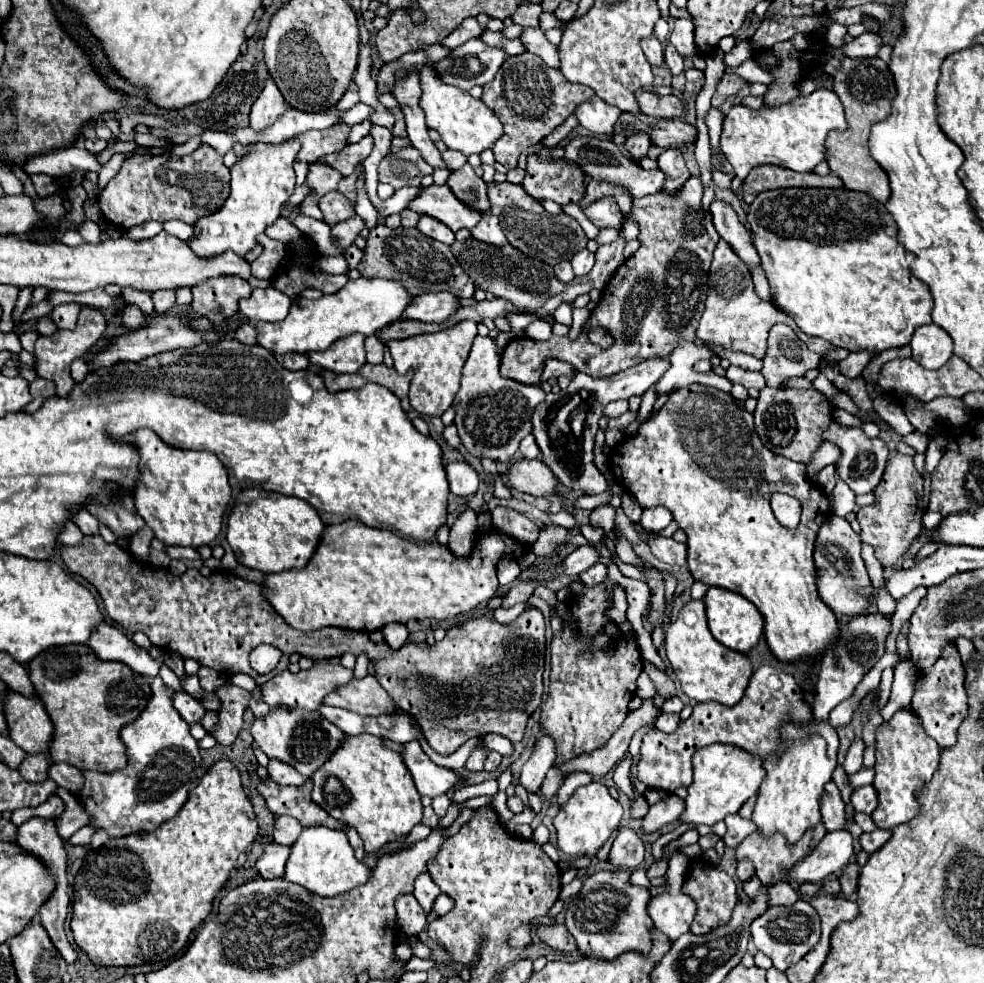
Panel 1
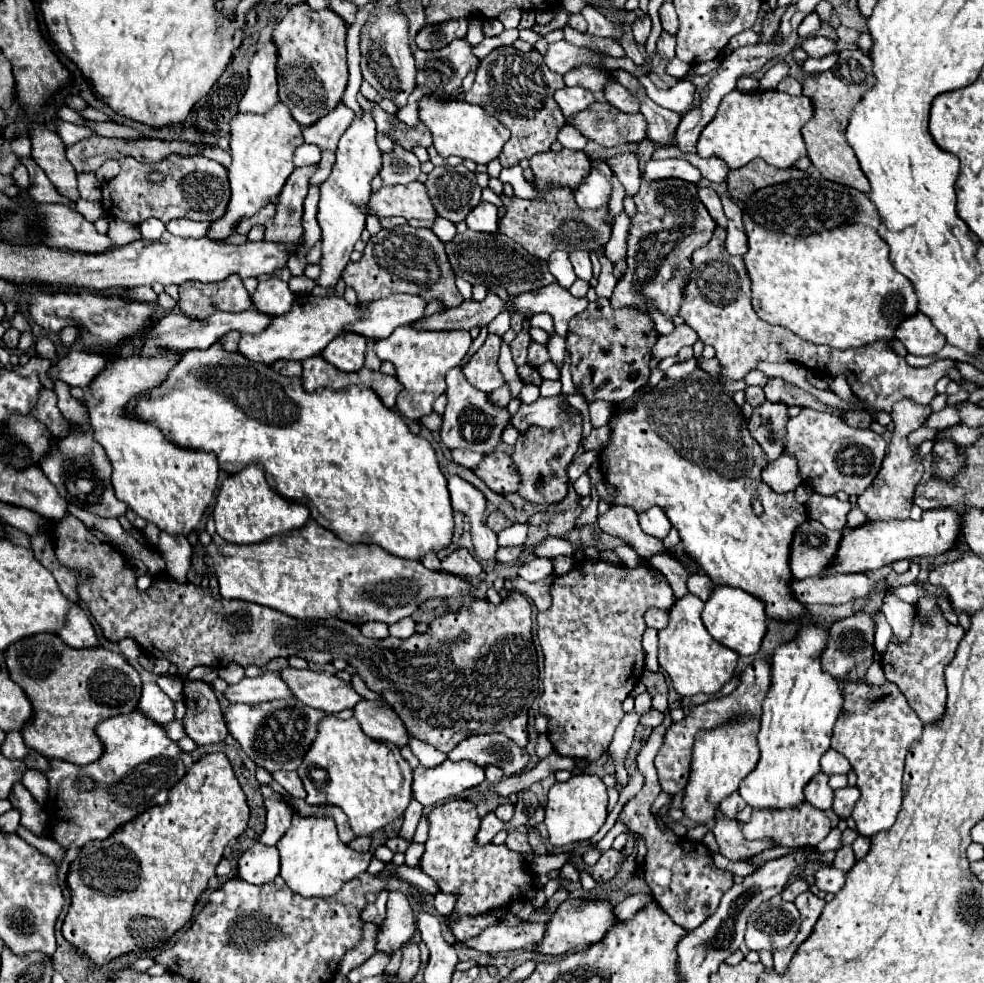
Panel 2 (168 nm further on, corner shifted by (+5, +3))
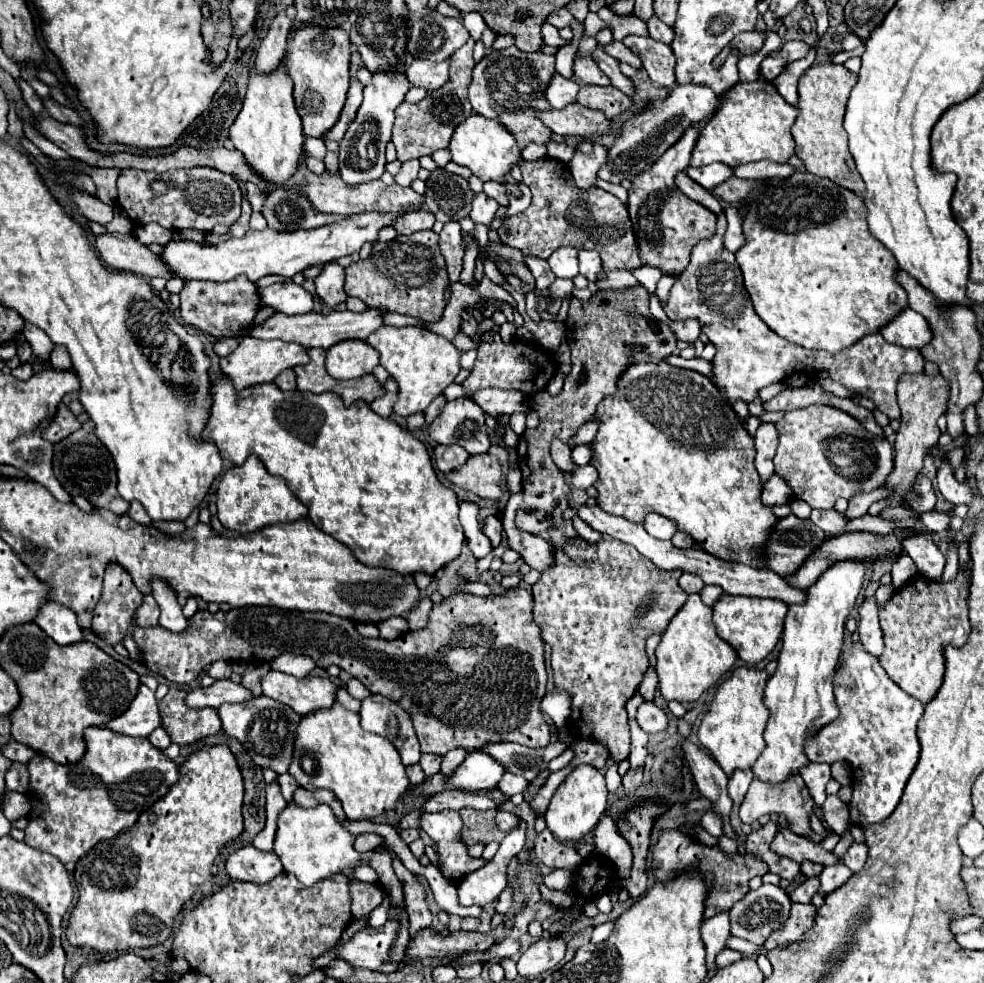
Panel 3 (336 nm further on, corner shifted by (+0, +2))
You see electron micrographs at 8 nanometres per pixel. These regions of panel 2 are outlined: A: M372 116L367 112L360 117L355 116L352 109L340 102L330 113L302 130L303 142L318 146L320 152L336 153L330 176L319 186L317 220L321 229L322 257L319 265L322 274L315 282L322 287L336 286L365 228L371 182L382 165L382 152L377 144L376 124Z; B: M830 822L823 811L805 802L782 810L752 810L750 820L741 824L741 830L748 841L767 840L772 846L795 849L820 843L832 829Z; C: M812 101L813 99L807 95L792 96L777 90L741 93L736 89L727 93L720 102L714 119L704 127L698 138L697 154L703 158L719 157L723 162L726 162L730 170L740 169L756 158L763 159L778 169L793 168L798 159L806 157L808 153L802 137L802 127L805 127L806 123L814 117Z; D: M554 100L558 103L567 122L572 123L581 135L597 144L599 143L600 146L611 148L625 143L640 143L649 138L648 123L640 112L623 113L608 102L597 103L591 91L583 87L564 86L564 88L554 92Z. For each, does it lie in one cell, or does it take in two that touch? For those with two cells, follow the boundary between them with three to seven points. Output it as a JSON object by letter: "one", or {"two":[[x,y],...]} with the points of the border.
{"A":{"two":[[355,116],[339,137],[334,148],[335,152]]},"B":"one","C":"one","D":{"two":[[595,102],[580,110],[573,117],[572,122]]}}

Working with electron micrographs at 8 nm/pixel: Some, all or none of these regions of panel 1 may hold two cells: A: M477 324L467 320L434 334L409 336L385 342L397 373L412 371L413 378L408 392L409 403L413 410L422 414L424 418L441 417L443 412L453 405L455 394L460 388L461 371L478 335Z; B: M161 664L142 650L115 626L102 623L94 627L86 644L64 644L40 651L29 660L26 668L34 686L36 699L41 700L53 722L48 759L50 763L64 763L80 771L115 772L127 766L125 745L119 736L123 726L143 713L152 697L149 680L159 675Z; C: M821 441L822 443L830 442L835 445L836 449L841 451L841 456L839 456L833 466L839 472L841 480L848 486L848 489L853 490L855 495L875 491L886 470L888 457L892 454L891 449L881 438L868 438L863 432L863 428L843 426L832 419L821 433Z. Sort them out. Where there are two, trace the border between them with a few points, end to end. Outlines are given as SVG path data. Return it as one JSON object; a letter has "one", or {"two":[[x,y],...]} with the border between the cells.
{"A":"one","B":{"two":[[87,644],[99,658],[121,661],[148,680]]},"C":"one"}

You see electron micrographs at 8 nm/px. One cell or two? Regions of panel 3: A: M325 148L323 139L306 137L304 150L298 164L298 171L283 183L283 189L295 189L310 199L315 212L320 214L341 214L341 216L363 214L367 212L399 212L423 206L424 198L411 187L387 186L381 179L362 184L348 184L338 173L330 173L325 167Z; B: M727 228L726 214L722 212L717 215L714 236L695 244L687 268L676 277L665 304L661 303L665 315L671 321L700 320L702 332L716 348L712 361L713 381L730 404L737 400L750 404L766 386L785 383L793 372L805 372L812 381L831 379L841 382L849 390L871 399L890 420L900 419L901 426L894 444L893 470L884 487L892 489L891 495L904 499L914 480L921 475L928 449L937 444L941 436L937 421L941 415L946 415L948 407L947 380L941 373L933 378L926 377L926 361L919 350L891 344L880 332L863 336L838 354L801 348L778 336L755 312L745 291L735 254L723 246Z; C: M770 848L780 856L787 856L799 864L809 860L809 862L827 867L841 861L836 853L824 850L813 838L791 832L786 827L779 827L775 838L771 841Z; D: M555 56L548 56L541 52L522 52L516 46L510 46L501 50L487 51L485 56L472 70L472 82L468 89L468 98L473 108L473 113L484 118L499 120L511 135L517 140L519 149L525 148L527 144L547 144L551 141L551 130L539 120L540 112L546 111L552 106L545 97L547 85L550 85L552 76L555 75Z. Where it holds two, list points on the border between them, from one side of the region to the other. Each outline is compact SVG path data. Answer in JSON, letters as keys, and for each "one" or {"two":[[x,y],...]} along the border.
{"A":{"two":[[304,148],[306,152],[306,165],[313,172],[320,173],[326,169]]},"B":{"two":[[923,371],[916,374],[903,374],[897,380],[895,395],[900,418]]},"C":"one","D":"one"}

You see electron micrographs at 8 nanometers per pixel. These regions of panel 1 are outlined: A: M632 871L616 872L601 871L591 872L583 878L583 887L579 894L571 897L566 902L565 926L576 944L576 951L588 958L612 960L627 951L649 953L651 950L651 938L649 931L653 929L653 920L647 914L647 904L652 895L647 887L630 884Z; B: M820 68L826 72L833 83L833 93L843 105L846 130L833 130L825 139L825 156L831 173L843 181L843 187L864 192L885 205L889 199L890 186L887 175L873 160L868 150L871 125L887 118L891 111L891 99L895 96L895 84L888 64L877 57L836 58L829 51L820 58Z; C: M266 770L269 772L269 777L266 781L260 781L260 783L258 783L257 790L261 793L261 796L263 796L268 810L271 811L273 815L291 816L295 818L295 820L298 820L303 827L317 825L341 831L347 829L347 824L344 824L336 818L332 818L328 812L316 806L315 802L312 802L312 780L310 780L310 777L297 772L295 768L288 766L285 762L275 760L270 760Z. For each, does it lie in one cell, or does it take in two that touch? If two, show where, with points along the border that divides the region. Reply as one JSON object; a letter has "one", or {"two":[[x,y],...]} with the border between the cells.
{"A":"one","B":"one","C":{"two":[[309,778],[302,785],[281,785],[268,779]]}}

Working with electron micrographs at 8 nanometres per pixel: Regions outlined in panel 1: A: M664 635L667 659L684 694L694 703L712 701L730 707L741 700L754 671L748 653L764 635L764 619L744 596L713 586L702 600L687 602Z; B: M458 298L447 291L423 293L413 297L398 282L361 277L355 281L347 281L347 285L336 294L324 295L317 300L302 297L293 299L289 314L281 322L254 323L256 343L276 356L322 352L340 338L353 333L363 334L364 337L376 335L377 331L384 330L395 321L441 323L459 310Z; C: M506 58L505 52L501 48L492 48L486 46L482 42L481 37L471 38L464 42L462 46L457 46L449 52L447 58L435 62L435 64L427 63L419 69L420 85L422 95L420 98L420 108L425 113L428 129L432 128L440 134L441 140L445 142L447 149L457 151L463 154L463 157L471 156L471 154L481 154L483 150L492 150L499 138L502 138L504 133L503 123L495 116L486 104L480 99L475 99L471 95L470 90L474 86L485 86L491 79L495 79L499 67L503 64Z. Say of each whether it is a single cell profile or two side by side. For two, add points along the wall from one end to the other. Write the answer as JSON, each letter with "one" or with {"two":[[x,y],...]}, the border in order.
{"A":{"two":[[703,599],[707,626],[710,633],[727,647],[747,655]]},"B":{"two":[[414,297],[402,310],[397,318],[398,320]]},"C":{"two":[[432,64],[434,73],[442,81],[469,93]]}}

